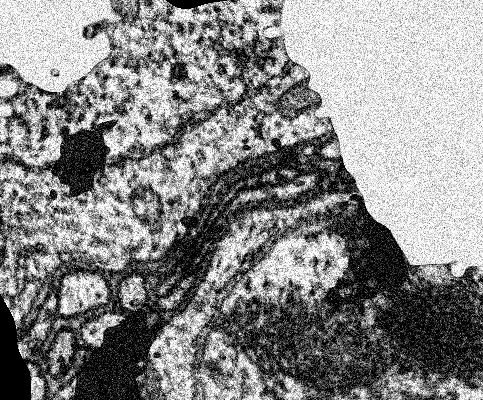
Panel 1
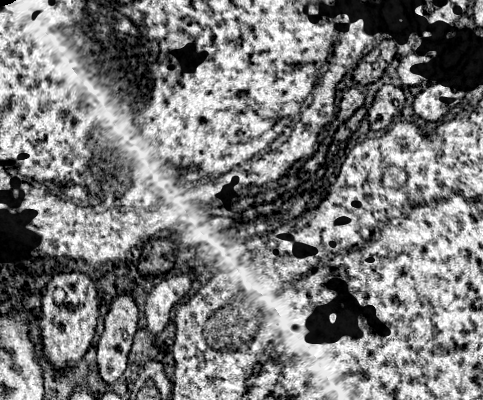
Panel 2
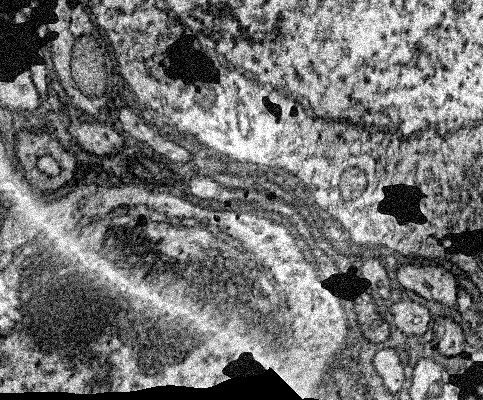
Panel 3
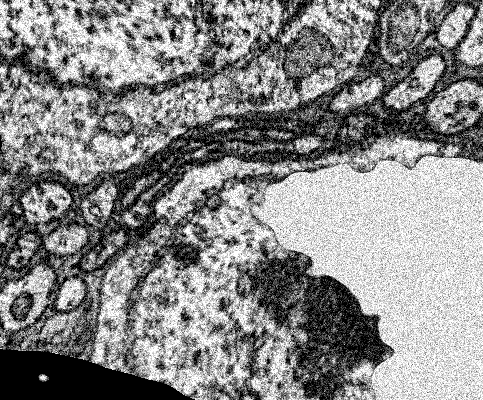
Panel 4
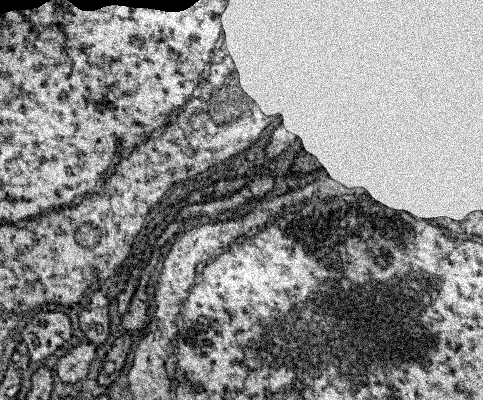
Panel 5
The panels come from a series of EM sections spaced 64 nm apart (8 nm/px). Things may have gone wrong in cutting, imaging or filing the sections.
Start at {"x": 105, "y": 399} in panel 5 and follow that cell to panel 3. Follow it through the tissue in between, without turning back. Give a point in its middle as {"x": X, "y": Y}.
{"x": 386, "y": 363}

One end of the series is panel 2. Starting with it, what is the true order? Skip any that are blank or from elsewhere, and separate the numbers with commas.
2, 4, 5, 1, 3

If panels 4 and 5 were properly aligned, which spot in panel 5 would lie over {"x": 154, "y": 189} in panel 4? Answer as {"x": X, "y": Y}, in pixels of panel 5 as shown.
{"x": 141, "y": 280}

